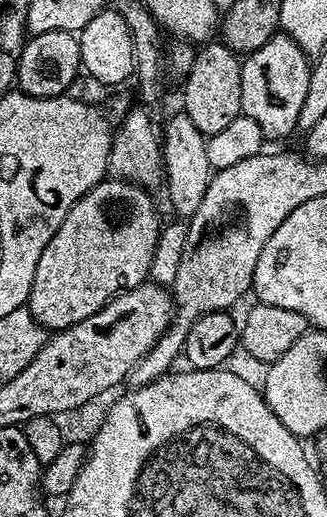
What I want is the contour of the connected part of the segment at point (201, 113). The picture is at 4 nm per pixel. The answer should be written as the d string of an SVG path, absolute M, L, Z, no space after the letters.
M211 40L197 47L192 68L184 75L186 87L182 90L184 112L207 136L221 132L231 120L242 113L240 104L240 76L242 62L239 55L229 50L222 40Z

